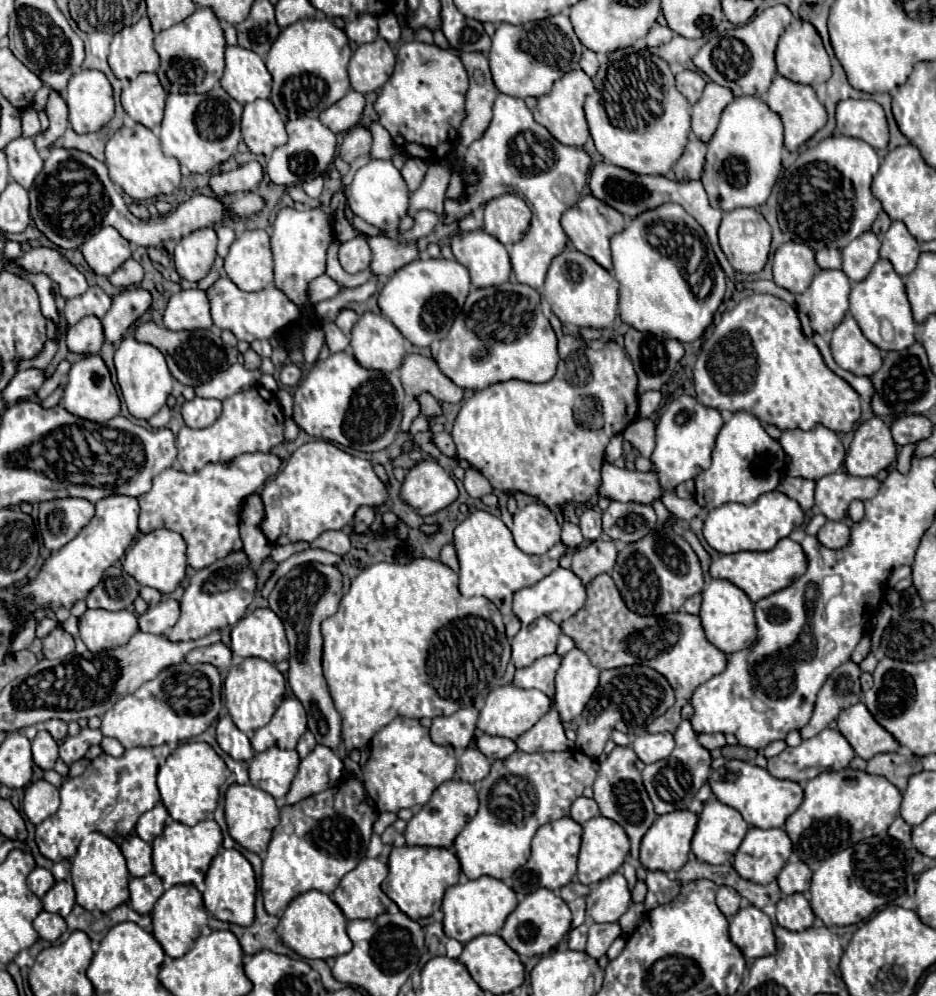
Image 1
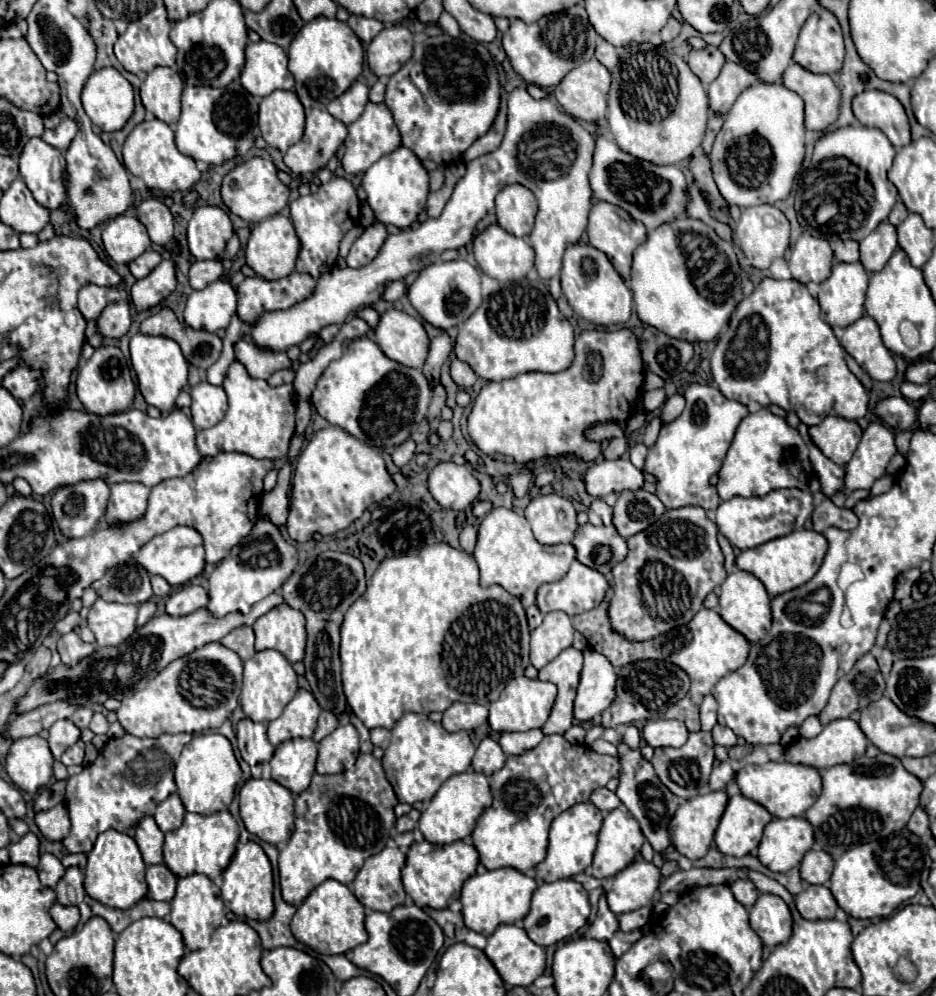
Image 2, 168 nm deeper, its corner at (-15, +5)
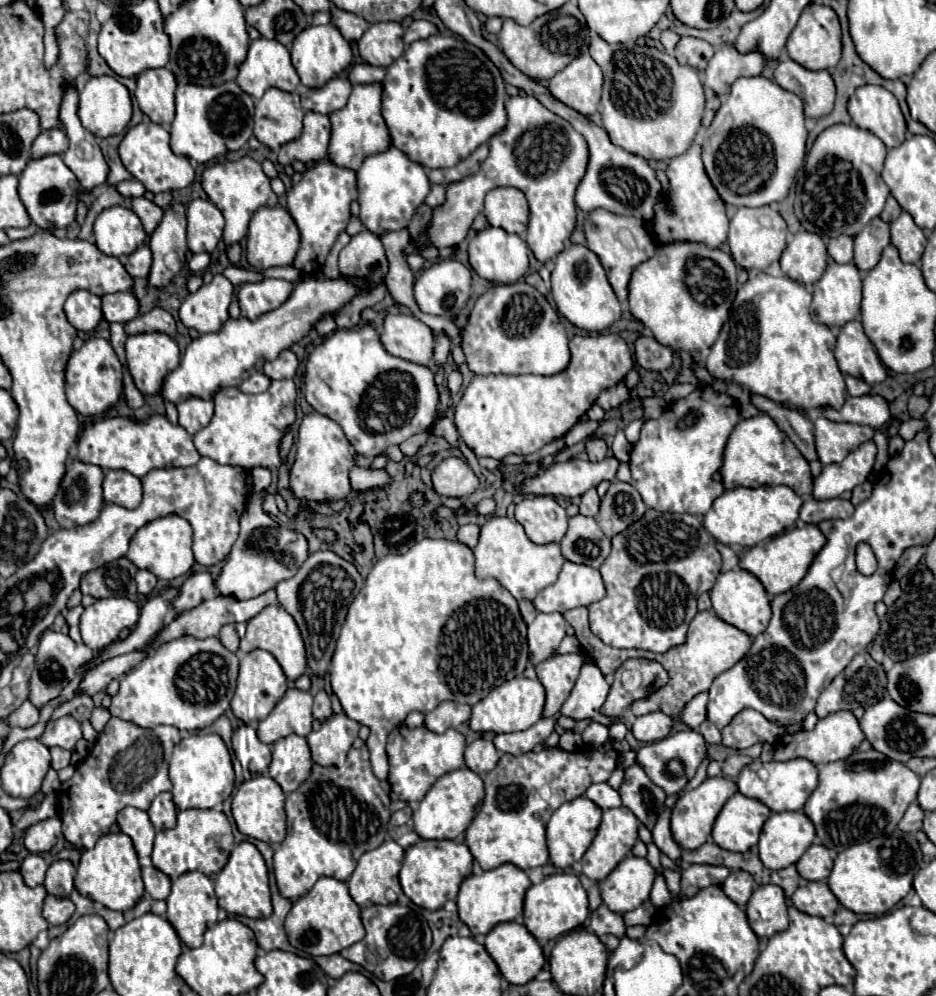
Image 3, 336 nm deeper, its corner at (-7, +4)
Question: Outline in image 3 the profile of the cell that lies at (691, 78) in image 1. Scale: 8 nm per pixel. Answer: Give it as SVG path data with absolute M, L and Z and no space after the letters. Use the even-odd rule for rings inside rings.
M682 36L674 48L674 56L678 58L680 64L688 64L694 66L696 70L704 70L708 60L714 56L714 48L700 38Z

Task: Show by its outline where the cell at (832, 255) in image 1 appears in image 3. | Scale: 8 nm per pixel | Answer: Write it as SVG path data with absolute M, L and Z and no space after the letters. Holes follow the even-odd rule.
M840 236L840 238L830 238L828 242L828 254L836 262L852 262L854 256L854 244L852 236Z

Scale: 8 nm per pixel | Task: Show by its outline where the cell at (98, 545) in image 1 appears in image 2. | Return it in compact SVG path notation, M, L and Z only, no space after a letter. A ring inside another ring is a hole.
M116 483L110 487L110 501L106 515L102 517L104 525L118 527L144 517L148 509L150 489L140 483Z

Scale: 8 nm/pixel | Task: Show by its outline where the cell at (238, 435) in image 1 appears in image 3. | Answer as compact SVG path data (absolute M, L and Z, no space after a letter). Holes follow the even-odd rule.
M272 380L270 388L260 394L242 394L236 388L224 388L214 396L214 416L210 424L194 436L194 446L200 452L200 456L208 456L220 464L240 466L244 470L252 470L256 466L280 468L286 462L286 458L280 456L280 440L296 420L294 406L296 406L296 386L292 380Z

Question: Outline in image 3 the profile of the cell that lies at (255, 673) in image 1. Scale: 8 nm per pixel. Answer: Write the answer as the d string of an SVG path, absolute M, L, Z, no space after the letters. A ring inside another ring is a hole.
M252 650L240 658L238 688L234 692L230 708L232 708L234 716L244 720L246 724L260 722L270 714L270 710L276 706L276 702L284 696L286 690L288 690L288 680L284 676L280 664L276 662L276 658L266 650Z

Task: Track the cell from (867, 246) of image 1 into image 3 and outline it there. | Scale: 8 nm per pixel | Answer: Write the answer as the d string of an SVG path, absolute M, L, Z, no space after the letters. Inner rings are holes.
M874 218L872 222L868 222L868 226L864 226L860 234L854 236L854 264L864 272L872 270L888 244L890 226L882 218Z

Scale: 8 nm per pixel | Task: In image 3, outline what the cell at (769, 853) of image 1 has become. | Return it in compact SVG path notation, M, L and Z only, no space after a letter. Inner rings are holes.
M774 812L760 834L760 860L770 870L796 864L814 836L814 824L804 812Z

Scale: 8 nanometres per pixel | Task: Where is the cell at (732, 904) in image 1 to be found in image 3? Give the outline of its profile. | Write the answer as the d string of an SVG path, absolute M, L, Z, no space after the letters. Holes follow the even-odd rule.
M732 870L722 884L722 890L730 900L734 900L740 908L744 908L754 890L754 878L744 870Z

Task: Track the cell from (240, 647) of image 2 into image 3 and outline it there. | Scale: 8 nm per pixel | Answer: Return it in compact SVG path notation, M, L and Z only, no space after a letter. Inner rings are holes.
M234 624L224 626L224 628L220 630L220 640L222 640L222 644L224 644L228 650L236 652L236 650L238 650L238 642L240 642L238 632L236 632L236 626L234 626Z

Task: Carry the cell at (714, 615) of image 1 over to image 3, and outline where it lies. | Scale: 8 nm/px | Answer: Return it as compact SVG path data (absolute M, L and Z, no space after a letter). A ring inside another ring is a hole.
M736 568L730 572L724 572L716 578L714 588L710 590L710 598L712 598L712 606L714 612L728 624L740 628L742 632L746 632L748 636L756 636L760 632L766 630L768 622L770 622L770 598L766 588L762 586L762 582L750 574L748 570Z

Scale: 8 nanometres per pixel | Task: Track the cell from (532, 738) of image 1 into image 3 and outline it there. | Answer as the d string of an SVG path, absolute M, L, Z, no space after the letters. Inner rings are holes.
M564 654L564 656L548 658L540 662L540 666L536 666L538 680L546 688L544 716L552 718L558 714L560 706L564 704L570 690L574 688L582 664L584 660L580 654Z

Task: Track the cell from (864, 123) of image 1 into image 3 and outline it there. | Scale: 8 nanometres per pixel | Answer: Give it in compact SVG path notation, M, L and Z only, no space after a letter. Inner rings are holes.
M860 86L848 102L852 122L874 132L888 148L900 146L906 138L906 120L892 92L882 86Z

